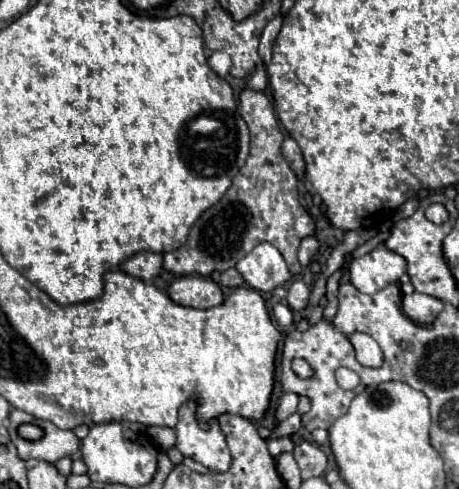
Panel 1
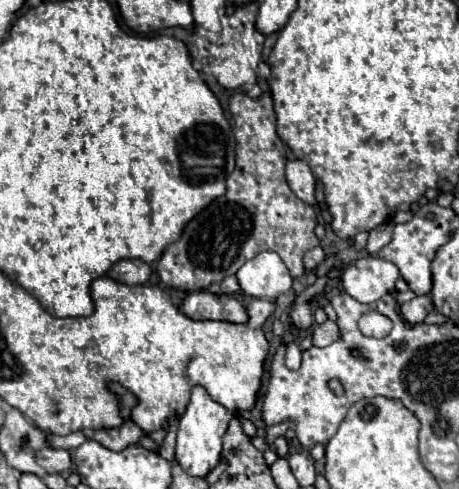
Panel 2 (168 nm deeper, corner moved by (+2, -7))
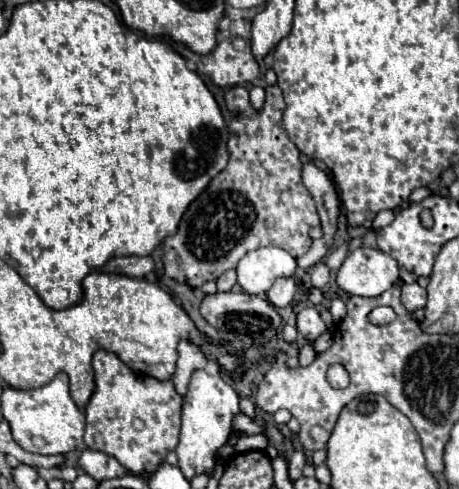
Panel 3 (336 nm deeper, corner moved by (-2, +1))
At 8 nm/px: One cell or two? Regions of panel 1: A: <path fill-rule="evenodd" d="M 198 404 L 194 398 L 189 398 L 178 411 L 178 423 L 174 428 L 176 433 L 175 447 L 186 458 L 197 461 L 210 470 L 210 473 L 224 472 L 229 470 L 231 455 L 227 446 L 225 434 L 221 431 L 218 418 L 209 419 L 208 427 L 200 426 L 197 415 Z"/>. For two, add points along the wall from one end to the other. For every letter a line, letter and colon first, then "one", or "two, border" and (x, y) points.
A: one

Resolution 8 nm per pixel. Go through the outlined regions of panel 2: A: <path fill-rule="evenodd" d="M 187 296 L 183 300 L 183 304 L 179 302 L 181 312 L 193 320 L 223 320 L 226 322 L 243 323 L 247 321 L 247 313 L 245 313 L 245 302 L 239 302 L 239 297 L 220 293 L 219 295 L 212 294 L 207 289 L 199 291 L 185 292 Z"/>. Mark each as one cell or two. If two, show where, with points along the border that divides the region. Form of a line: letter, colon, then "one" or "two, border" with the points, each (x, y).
A: one

